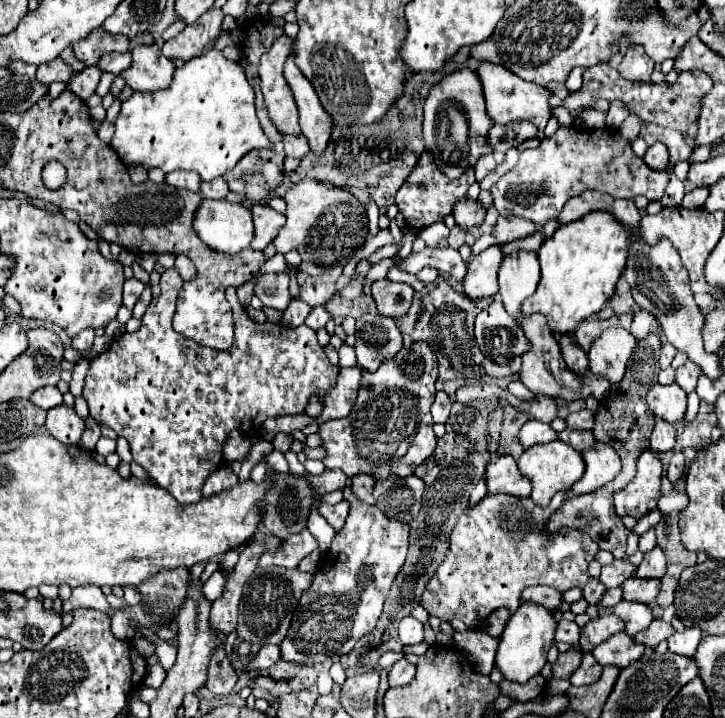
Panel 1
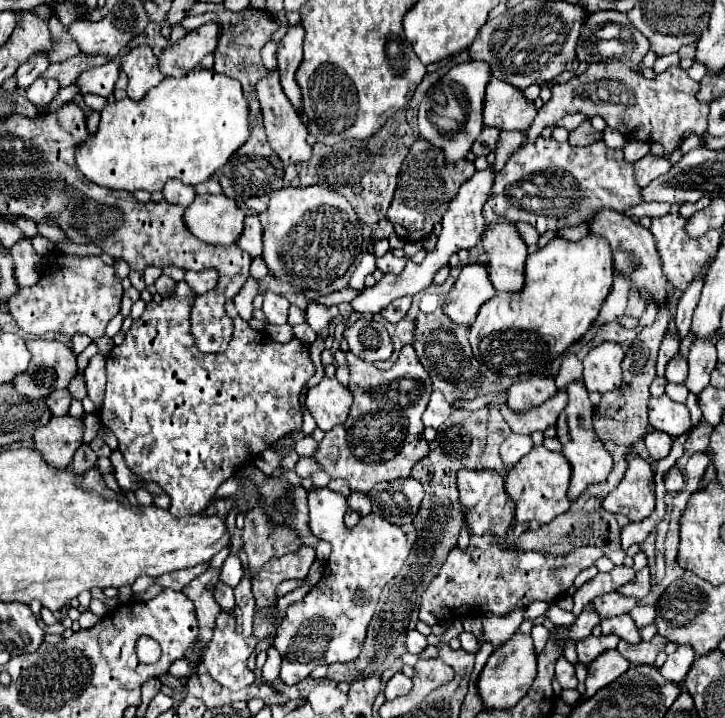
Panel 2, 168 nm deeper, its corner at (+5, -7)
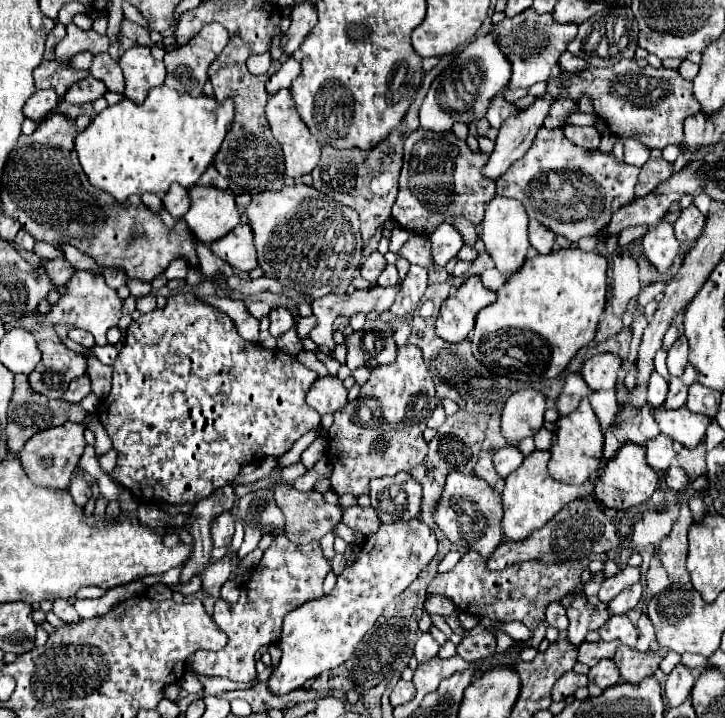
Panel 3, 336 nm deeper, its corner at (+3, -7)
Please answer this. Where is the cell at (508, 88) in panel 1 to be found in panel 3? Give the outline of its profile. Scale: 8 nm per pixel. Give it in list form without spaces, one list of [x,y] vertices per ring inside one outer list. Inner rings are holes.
[[[499,94],[499,96],[491,102],[485,118],[489,120],[489,124],[491,124],[493,128],[499,128],[505,118],[509,118],[509,116],[513,116],[513,114],[517,114],[517,112],[519,112],[519,108],[515,108],[515,106],[509,104],[509,102],[505,102],[503,96]]]

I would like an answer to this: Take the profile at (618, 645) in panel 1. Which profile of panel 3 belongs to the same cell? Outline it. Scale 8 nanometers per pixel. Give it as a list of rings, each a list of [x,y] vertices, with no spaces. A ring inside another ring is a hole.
[[[601,660],[597,666],[593,666],[587,674],[591,684],[597,684],[599,688],[611,688],[619,682],[619,670],[615,668],[613,660]]]

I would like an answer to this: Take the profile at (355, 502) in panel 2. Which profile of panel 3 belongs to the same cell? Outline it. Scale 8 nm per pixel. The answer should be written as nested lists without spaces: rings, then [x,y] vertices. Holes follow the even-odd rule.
[[[351,506],[343,510],[343,524],[349,526],[351,530],[361,532],[363,536],[369,536],[371,532],[379,530],[379,520],[373,508],[361,508],[361,506]]]

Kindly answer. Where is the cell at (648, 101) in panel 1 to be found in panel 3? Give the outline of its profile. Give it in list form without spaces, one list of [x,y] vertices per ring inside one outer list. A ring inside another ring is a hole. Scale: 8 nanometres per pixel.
[[[619,60],[609,68],[591,68],[583,76],[573,76],[561,98],[579,100],[583,94],[591,96],[595,114],[607,122],[617,138],[635,138],[647,148],[667,148],[683,140],[683,122],[695,116],[701,108],[693,96],[691,82],[677,70],[667,68],[639,68],[635,60]]]

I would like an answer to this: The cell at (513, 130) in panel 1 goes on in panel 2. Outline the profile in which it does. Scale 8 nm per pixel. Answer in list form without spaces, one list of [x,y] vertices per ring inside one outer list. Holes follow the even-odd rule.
[[[485,126],[485,128],[483,128],[483,132],[479,134],[479,138],[475,140],[475,144],[473,144],[471,152],[473,152],[475,156],[489,156],[491,152],[495,152],[495,150],[497,150],[499,134],[501,134],[501,132],[499,132],[497,128],[489,128],[489,126]]]

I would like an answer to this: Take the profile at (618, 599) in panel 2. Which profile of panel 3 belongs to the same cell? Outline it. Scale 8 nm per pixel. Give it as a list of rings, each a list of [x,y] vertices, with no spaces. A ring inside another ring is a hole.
[[[581,596],[575,598],[575,602],[567,608],[567,616],[569,616],[569,630],[567,630],[567,638],[571,640],[573,646],[579,646],[587,632],[591,630],[599,630],[607,620],[609,620],[609,610],[607,604],[603,602],[585,602]]]

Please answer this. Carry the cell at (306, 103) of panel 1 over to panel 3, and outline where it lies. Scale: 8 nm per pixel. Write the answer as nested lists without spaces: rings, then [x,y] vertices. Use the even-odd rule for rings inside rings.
[[[295,4],[295,8],[291,10],[291,26],[281,40],[285,54],[295,54],[315,24],[317,8],[313,4]]]

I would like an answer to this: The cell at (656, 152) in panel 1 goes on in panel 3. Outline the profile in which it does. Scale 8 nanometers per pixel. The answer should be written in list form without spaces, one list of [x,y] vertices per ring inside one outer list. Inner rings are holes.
[[[663,158],[647,160],[647,164],[641,166],[639,182],[635,188],[635,198],[651,194],[655,190],[655,186],[661,184],[663,180],[667,180],[667,176],[671,176],[671,174],[673,174],[673,164],[665,162]]]

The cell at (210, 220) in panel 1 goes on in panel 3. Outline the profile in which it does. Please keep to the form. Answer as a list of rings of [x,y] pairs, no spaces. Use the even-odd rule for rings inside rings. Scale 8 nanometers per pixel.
[[[195,184],[189,188],[189,200],[191,208],[183,218],[197,240],[205,244],[223,238],[241,222],[235,198],[227,190]]]

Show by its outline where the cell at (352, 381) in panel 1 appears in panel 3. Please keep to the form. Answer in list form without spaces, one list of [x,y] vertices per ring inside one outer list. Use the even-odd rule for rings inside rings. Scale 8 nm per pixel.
[[[323,376],[313,382],[313,386],[305,396],[305,402],[321,416],[335,414],[339,408],[347,404],[347,390],[339,378]]]

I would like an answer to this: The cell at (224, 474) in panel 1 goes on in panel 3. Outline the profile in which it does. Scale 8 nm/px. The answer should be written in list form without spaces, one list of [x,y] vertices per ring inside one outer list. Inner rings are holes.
[[[225,512],[213,520],[211,538],[215,546],[227,548],[231,544],[231,538],[233,538],[233,514],[231,512]]]

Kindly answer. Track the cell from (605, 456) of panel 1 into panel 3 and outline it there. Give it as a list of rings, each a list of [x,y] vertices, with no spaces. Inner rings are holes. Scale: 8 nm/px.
[[[581,400],[579,408],[569,416],[557,420],[555,442],[551,446],[551,460],[549,460],[549,476],[563,484],[583,484],[589,480],[593,472],[599,470],[599,456],[603,456],[603,432],[597,414],[593,412],[589,400]]]

